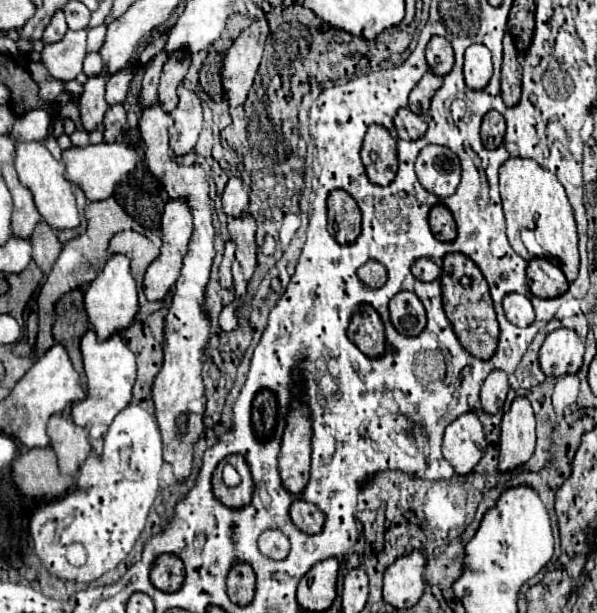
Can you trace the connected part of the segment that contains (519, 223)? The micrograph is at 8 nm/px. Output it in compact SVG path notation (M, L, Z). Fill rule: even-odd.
M510 157L500 167L500 195L506 215L506 231L508 241L512 249L524 257L526 261L532 259L532 255L526 251L524 243L520 241L522 229L532 229L540 241L540 245L560 261L560 269L564 271L566 279L572 283L578 277L580 257L578 257L578 235L576 235L576 221L574 211L568 201L568 195L558 181L554 173L540 167L534 159L522 159L522 157ZM542 219L542 227L540 227Z

